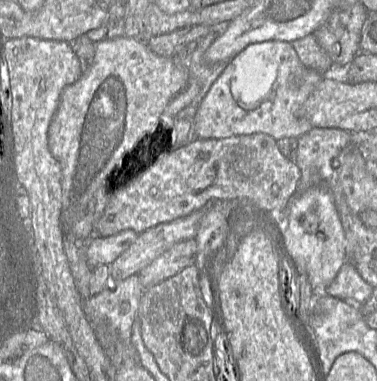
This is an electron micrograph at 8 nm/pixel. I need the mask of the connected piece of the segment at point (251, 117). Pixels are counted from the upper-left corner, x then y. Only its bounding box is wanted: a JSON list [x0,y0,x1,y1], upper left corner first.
[193,40,323,141]

